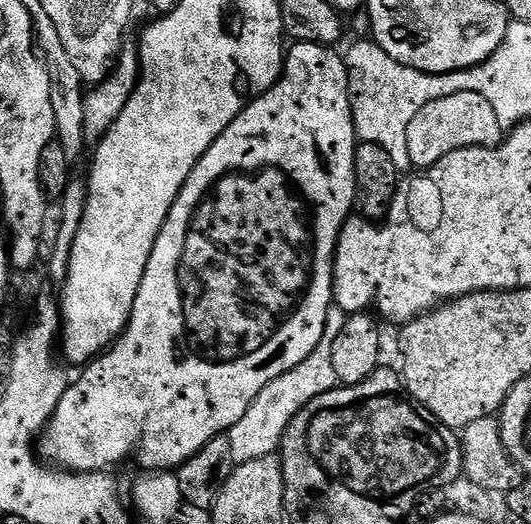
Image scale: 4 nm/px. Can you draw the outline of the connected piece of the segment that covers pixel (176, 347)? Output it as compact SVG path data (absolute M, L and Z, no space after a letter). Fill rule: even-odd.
M296 42L294 46L295 48L293 48L292 51L290 48L290 50L286 52L283 73L279 76L279 80L275 82L275 85L268 89L263 95L260 95L258 99L252 99L251 102L248 103L246 109L231 122L229 129L225 129L225 133L221 133L219 140L199 158L197 165L193 169L193 173L189 173L189 181L185 181L185 185L181 189L177 201L173 201L173 209L169 209L169 217L165 221L165 225L153 245L153 253L149 257L149 265L143 274L143 280L139 286L137 297L133 301L131 319L127 322L127 330L124 331L102 355L92 359L90 363L86 364L86 366L82 368L83 376L81 376L79 380L76 378L74 382L70 384L68 390L64 391L61 401L55 410L55 416L53 416L49 424L50 430L53 429L55 432L53 432L52 435L44 434L41 439L41 455L44 460L51 461L51 458L60 459L60 461L63 462L60 464L62 464L64 468L70 469L75 473L86 473L107 465L103 463L119 463L122 459L129 458L130 455L136 455L136 457L139 458L140 465L148 467L148 472L167 473L172 469L178 469L182 467L183 464L189 462L209 441L213 441L221 434L230 432L231 427L237 425L237 421L241 421L241 417L245 417L249 405L253 405L257 393L261 393L261 389L265 389L265 385L269 385L269 381L281 377L281 373L289 373L289 369L301 365L301 361L308 359L313 353L313 349L317 349L321 337L327 331L327 314L333 305L333 292L335 289L335 247L339 243L339 234L343 228L343 222L346 221L346 219L352 218L353 208L357 203L355 197L355 148L357 146L357 136L355 134L353 113L351 112L351 94L349 93L349 85L347 84L347 64L344 56L340 54L340 52L338 55L335 49L322 43Z

